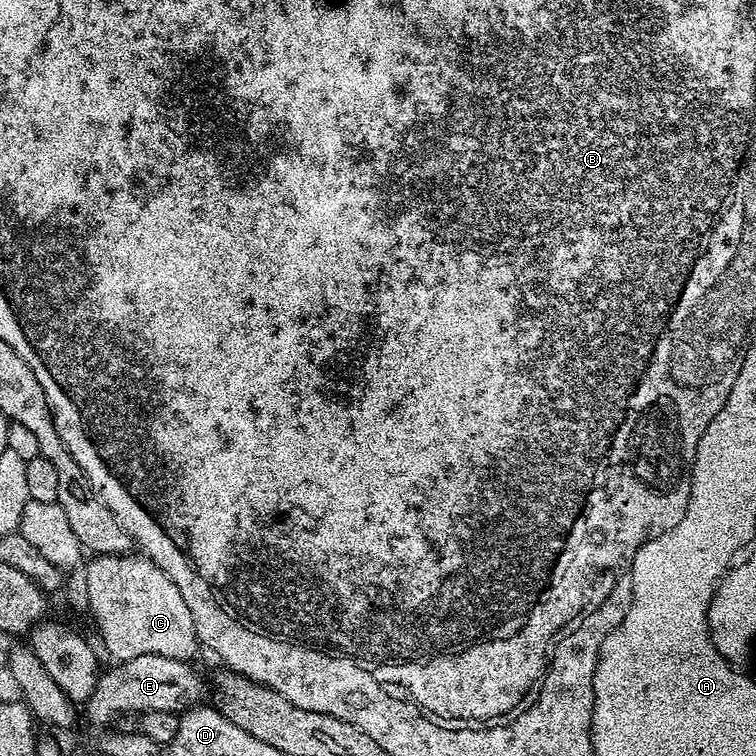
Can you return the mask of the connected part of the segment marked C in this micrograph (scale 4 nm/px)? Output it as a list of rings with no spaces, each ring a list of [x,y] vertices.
[[[125,554],[122,556],[93,555],[92,561],[86,564],[87,593],[89,594],[87,611],[96,619],[96,628],[100,631],[100,640],[104,648],[113,656],[113,661],[121,661],[142,655],[165,655],[175,660],[193,659],[198,641],[194,618],[190,618],[190,610],[186,606],[182,594],[178,594],[178,586],[170,582],[162,569],[153,560],[143,554]]]

